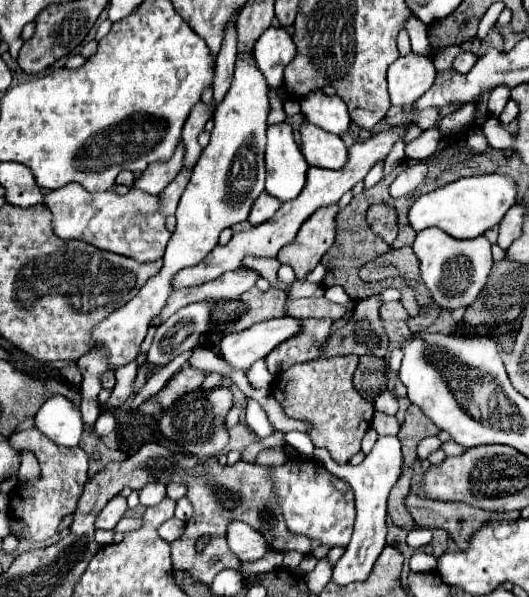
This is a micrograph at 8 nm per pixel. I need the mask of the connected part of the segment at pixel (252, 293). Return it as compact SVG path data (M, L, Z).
M250 289L244 293L244 301L250 307L250 311L246 315L242 315L238 321L228 323L226 333L234 333L234 331L242 331L258 321L266 321L266 319L274 319L274 317L284 317L284 301L286 301L286 293L282 289L268 289L268 291L260 291L260 289Z

